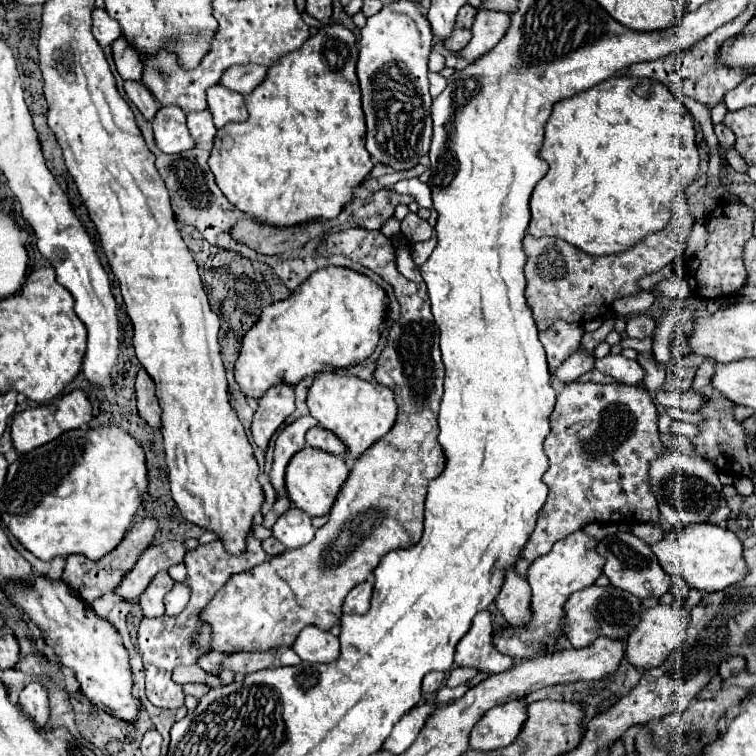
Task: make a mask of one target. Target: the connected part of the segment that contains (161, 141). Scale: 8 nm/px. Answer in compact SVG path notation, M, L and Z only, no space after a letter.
M161 107L151 123L155 143L163 153L181 153L195 145L185 125L185 113L179 107Z

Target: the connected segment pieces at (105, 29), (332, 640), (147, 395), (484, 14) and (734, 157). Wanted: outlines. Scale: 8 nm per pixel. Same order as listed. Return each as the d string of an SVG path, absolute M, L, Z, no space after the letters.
M105 9L93 11L93 35L101 47L111 45L121 35L121 25Z
M305 627L295 639L293 651L307 663L331 663L339 655L339 639L331 631Z
M143 369L137 373L135 391L137 391L137 409L139 409L139 415L151 427L159 429L161 427L161 407L157 403L157 395L155 395L155 383L153 383L153 379Z
M479 11L471 27L473 39L461 51L465 61L471 63L483 53L487 53L509 29L509 19L511 19L511 13L505 13L505 11Z
M732 148L726 151L725 158L733 170L739 173L747 173L748 165L735 149Z

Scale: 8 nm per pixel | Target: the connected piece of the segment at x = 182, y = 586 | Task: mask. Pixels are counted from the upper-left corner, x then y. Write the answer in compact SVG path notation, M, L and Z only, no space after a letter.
M175 583L173 589L165 595L165 613L177 615L189 601L189 585L187 583Z

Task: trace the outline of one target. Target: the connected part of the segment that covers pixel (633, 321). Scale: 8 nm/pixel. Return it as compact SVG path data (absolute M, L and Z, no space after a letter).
M647 315L627 319L627 335L633 337L633 339L651 337L653 331L655 331L655 321L651 317L647 317Z

